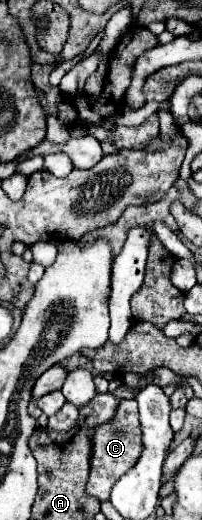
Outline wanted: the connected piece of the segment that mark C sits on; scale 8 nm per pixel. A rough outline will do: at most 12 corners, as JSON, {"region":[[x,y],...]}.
{"region":[[135,400],[95,428],[87,494],[109,500],[137,462],[141,426]]}

